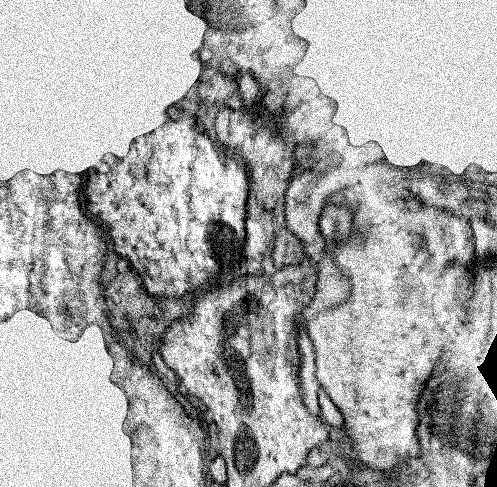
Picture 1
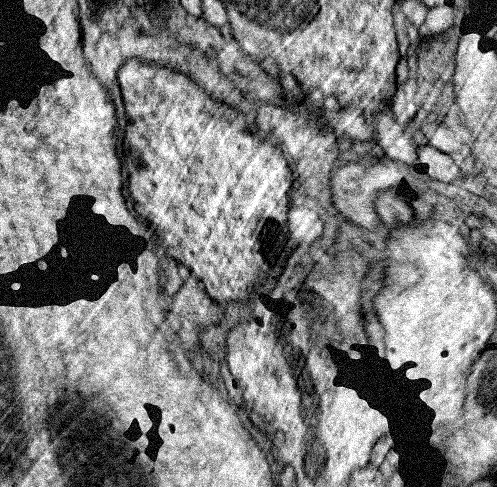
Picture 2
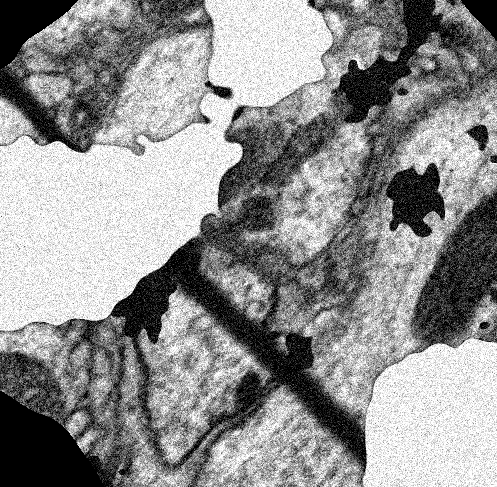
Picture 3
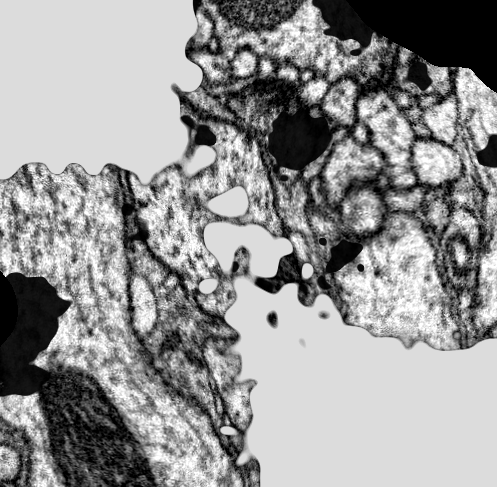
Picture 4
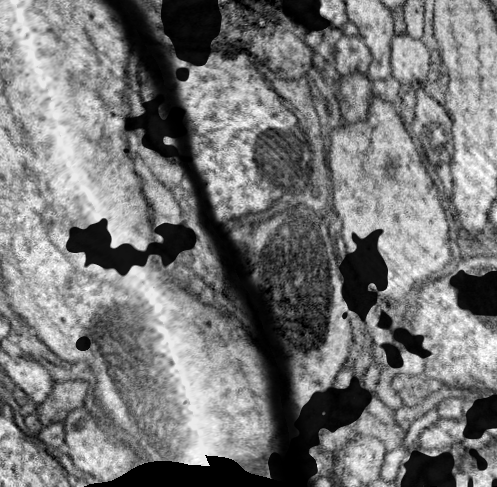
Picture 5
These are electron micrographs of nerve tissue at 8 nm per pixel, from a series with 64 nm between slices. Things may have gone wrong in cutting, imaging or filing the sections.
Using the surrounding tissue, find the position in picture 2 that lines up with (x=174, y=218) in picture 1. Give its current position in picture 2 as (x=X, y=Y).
(x=222, y=219)

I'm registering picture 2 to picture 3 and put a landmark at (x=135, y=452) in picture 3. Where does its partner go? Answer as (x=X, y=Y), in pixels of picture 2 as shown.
(x=152, y=44)

